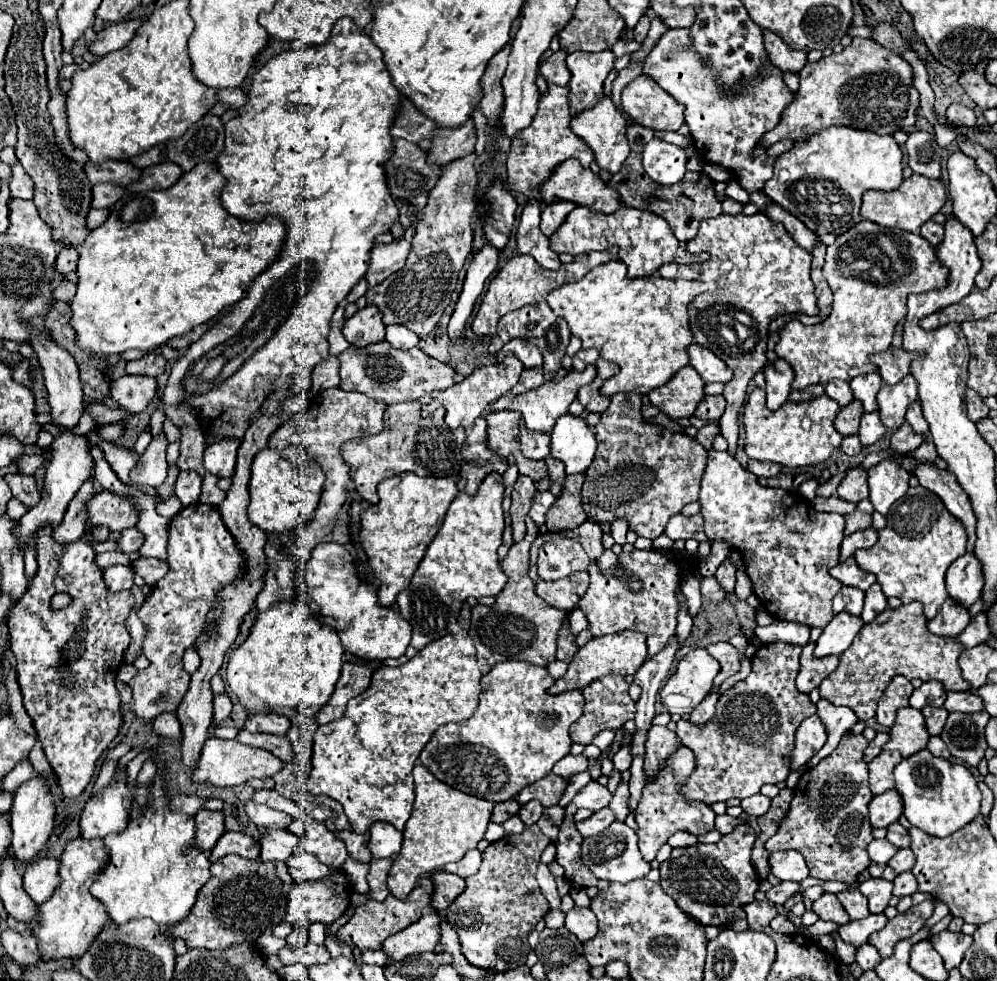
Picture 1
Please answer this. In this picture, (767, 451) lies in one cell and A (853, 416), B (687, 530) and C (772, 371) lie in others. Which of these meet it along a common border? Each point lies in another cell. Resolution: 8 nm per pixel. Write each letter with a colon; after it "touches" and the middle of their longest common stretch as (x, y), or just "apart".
A: touches (834, 424)
B: apart
C: touches (767, 405)

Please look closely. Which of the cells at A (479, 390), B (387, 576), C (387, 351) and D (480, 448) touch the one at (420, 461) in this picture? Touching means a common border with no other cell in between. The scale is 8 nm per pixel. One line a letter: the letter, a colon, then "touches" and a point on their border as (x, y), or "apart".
A: touches (452, 428)
B: touches (403, 473)
C: touches (403, 401)
D: touches (461, 456)

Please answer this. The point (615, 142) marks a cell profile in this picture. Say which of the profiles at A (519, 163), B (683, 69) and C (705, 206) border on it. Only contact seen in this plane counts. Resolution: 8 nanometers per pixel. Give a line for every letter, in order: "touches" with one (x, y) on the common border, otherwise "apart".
A: touches (581, 138)
B: apart
C: touches (630, 150)

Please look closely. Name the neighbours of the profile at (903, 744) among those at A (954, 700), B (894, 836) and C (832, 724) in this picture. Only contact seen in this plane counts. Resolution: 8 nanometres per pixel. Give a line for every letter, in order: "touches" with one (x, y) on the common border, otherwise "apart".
A: apart
B: apart
C: apart

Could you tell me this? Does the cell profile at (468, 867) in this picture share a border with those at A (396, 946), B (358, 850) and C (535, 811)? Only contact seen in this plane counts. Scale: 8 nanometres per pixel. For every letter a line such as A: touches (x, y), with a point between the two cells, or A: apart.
A: apart
B: apart
C: apart

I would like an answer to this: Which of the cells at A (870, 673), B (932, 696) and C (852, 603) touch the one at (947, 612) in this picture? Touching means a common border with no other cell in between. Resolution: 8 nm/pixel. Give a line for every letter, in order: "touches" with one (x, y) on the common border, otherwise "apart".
A: touches (938, 634)
B: apart
C: apart

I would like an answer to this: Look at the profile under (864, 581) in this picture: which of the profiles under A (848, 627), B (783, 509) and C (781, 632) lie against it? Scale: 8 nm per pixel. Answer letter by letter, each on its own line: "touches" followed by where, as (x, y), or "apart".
A: apart
B: touches (834, 576)
C: apart

